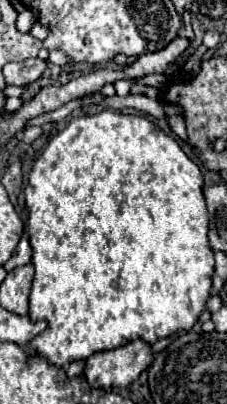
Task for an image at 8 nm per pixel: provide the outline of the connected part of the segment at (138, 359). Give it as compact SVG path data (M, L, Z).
M131 340L115 350L97 352L85 360L85 378L93 388L125 388L153 362L151 344Z

